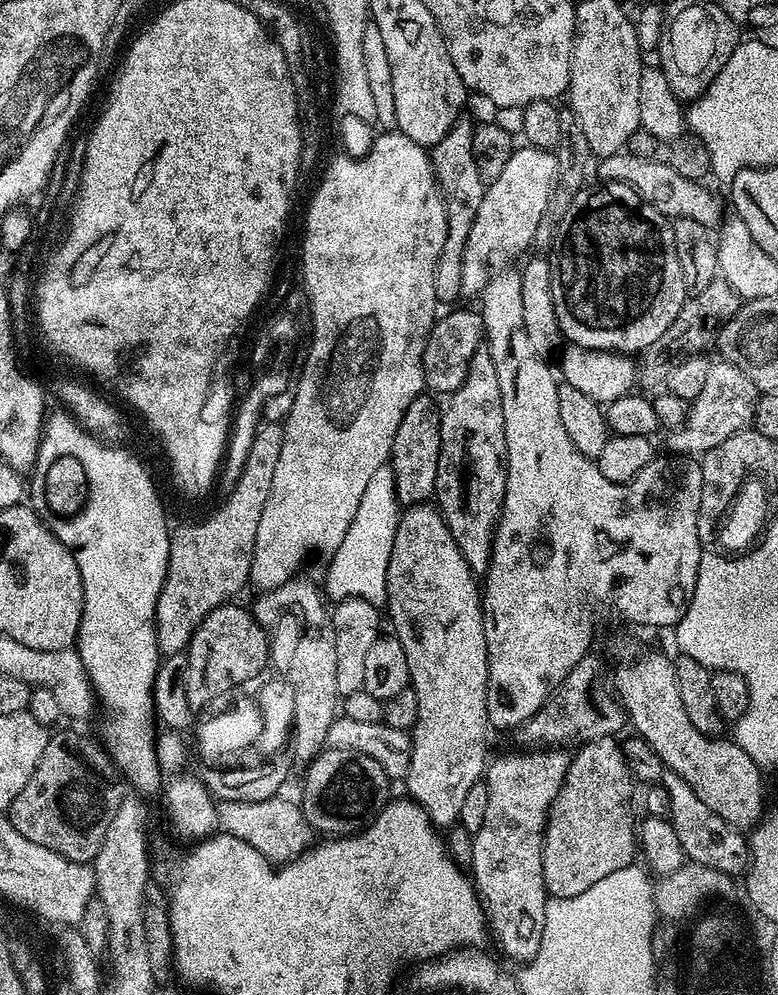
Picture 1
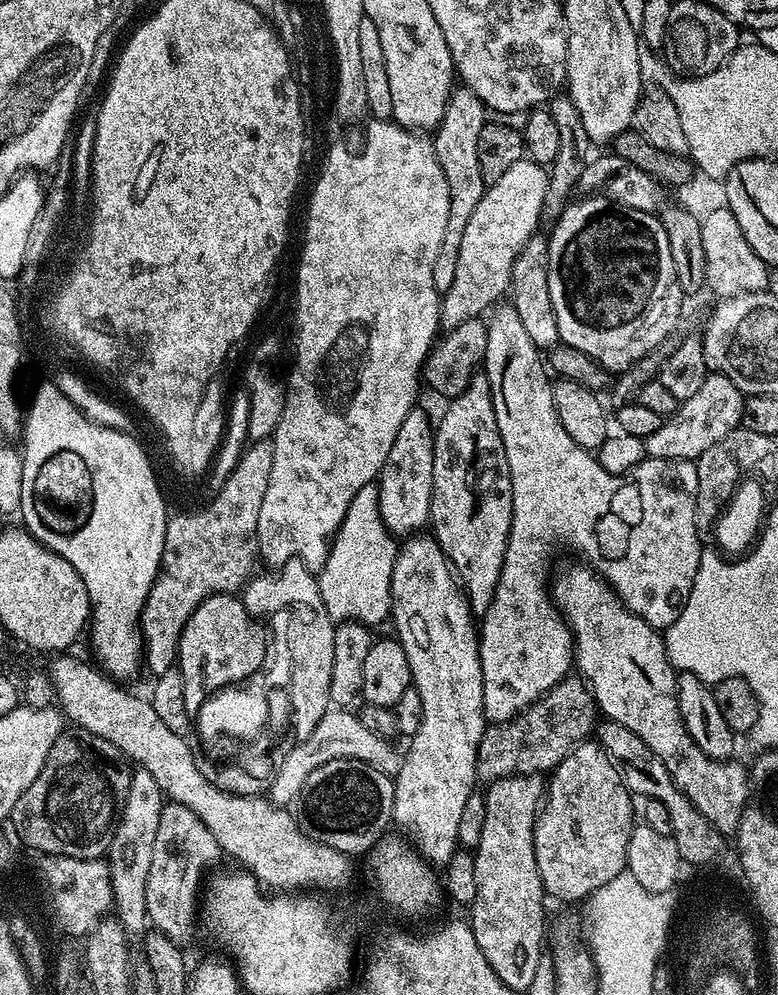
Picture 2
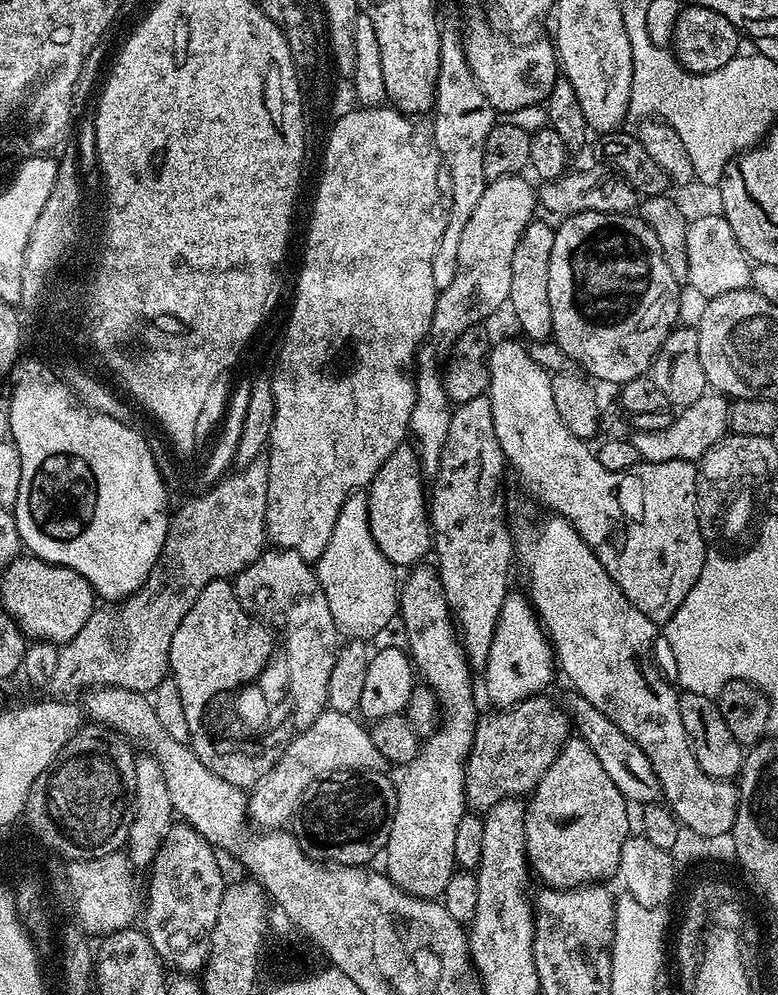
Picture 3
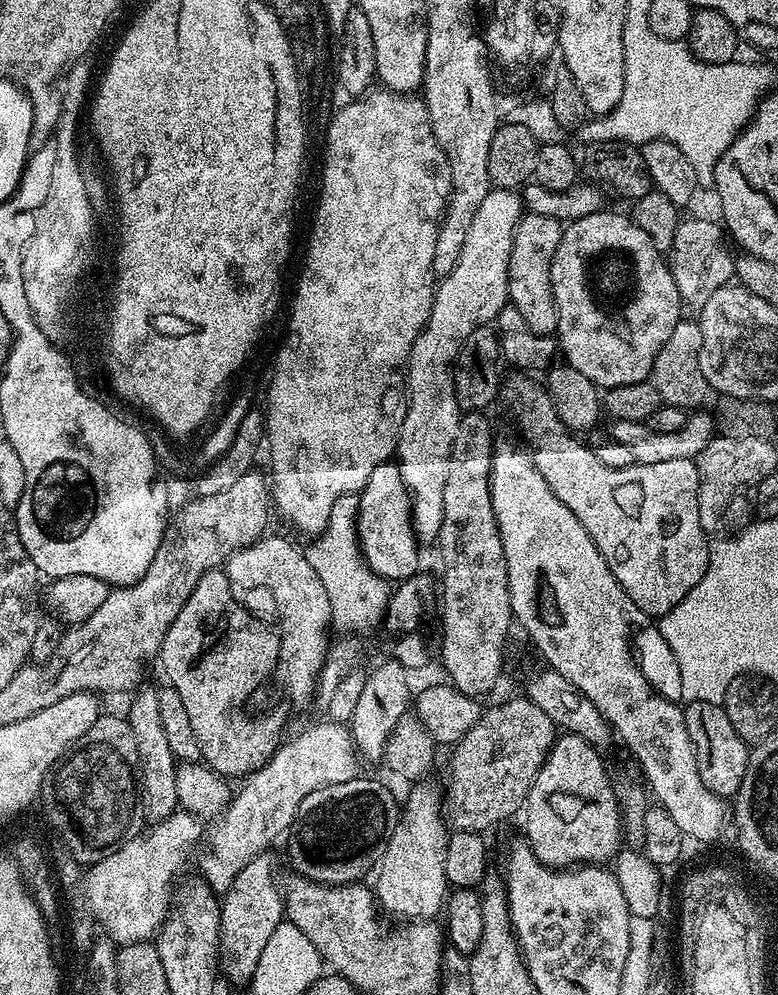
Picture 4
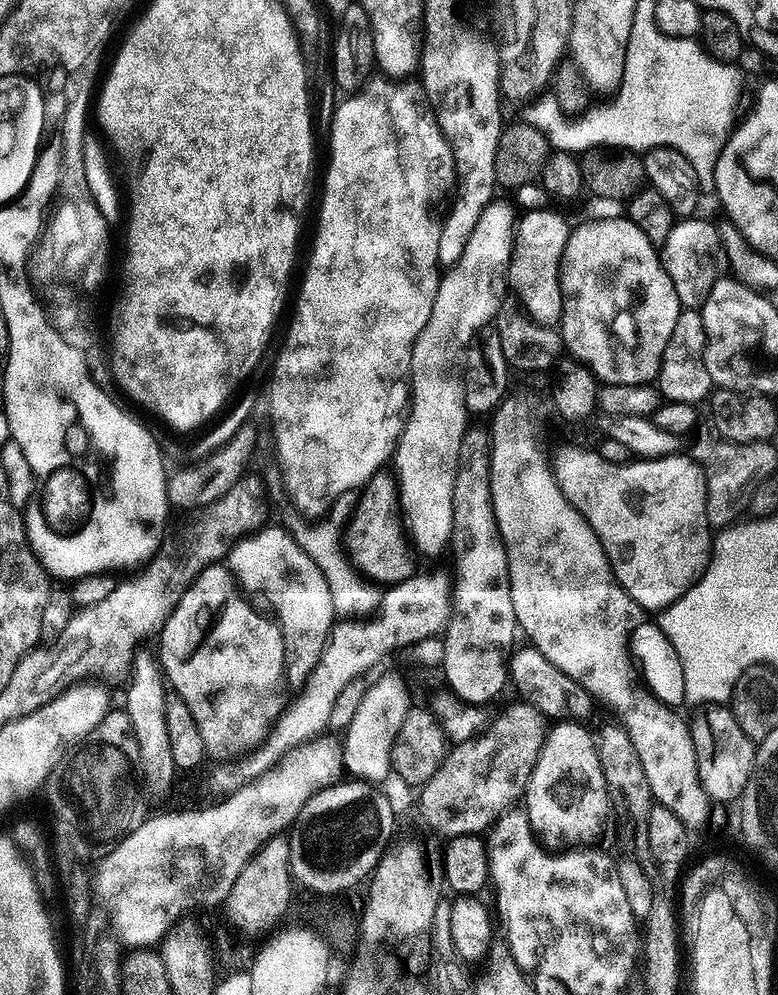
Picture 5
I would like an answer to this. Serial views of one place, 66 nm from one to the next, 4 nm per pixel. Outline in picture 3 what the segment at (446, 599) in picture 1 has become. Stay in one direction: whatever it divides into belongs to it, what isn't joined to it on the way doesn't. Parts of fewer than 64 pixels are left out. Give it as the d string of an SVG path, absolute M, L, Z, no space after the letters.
M416 566L399 585L399 623L404 623L407 651L423 683L434 690L439 704L439 725L419 745L419 752L403 769L404 777L395 785L396 808L393 810L386 847L386 875L396 887L421 900L443 897L446 882L457 871L454 837L458 822L466 815L464 767L474 742L478 719L472 697L473 669L464 654L458 629L448 611L446 594L437 569Z

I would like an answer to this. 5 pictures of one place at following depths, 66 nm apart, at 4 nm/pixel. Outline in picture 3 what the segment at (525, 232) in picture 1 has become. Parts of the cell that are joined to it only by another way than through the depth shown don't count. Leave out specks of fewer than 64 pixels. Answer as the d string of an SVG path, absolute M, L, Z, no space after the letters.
M523 175L507 176L491 181L486 186L478 206L474 206L474 214L470 214L466 226L462 226L458 271L454 273L450 286L438 293L430 330L416 352L416 401L410 414L408 430L420 467L428 474L435 474L440 468L442 446L446 442L453 410L444 389L442 361L463 332L483 325L487 316L494 315L500 307L508 304L510 262L514 262L514 246L518 246L522 230L526 230L538 212L537 189L531 188L524 179Z

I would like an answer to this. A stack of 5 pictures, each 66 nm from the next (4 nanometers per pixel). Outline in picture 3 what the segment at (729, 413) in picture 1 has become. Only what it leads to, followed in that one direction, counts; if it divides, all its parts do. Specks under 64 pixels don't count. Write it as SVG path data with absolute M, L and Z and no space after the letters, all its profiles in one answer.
M706 394L681 409L670 427L658 431L635 431L631 435L632 445L645 463L690 461L698 462L706 450L727 433L729 399L719 394Z

